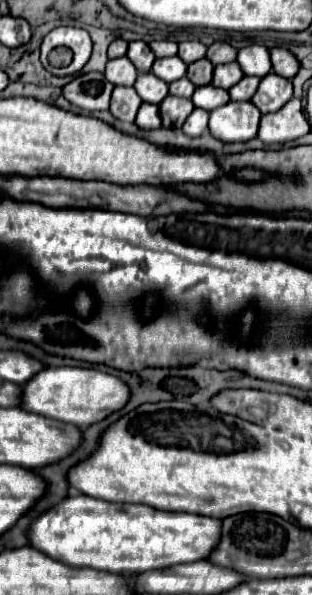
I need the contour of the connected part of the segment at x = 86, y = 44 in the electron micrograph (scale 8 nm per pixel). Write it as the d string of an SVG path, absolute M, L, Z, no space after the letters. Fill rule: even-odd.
M58 27L58 29L50 31L50 33L44 37L44 41L42 41L42 55L46 55L47 53L47 62L50 49L54 49L54 47L58 47L58 45L70 47L70 49L74 51L74 61L72 61L68 67L60 69L60 75L62 75L62 77L64 77L64 75L74 75L74 73L78 73L78 71L88 63L88 59L90 59L90 55L92 55L90 35L88 35L84 29L78 29L78 27Z

